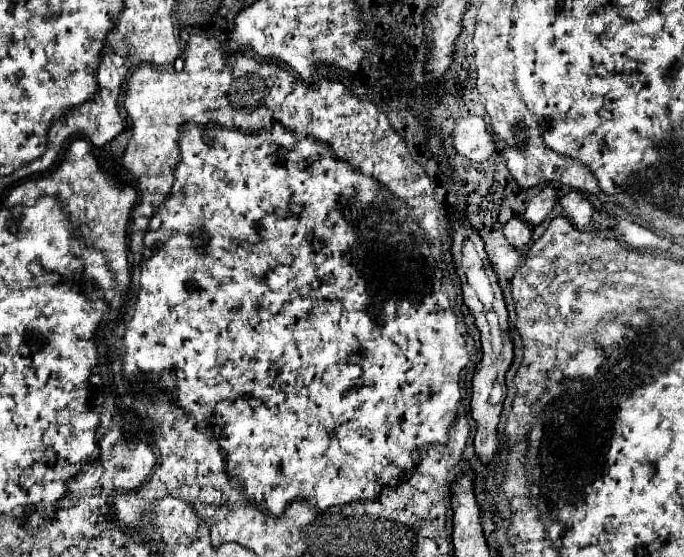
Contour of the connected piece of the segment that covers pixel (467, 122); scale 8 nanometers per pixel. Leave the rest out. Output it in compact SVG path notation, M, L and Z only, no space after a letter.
M480 116L460 118L454 126L452 138L454 138L454 148L472 162L482 162L492 152L496 152L496 142L490 136L486 122Z

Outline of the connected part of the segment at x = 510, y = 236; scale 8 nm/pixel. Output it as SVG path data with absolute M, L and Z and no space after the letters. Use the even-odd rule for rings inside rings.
M512 218L504 224L504 236L510 246L522 250L530 244L530 226L520 218Z

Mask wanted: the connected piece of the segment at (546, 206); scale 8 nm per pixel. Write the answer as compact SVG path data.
M546 186L542 188L528 204L526 204L526 212L524 212L524 220L530 224L540 224L554 208L556 204L556 190Z

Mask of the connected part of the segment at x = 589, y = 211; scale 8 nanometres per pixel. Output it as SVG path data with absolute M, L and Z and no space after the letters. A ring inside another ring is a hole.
M568 192L566 196L562 196L560 206L564 208L564 212L574 222L576 228L586 228L594 214L592 204L580 192Z

